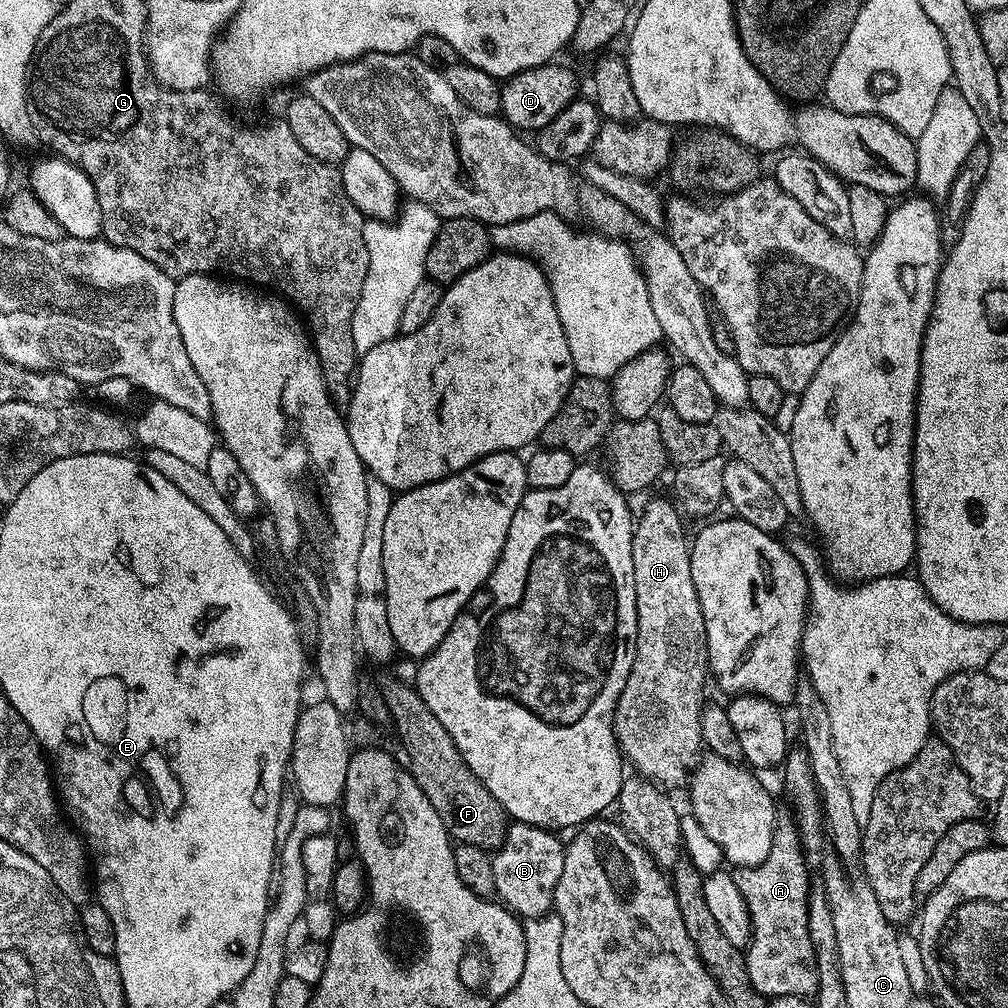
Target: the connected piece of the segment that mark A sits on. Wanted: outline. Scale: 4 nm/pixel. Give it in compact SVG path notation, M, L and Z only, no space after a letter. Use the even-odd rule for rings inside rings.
M788 822L777 823L776 833L770 846L770 854L758 866L753 868L736 868L731 873L733 882L741 892L746 916L752 919L752 945L746 948L746 967L748 981L752 989L765 998L782 995L794 995L808 998L817 991L816 955L808 933L808 894L810 879L804 866L806 854L800 847L800 836L795 827Z

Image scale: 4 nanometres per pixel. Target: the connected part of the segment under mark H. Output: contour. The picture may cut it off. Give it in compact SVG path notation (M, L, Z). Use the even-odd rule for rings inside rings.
M651 501L645 512L635 521L632 530L634 554L634 594L638 610L636 653L630 678L616 703L616 743L627 763L637 768L639 775L649 782L668 784L671 780L689 779L701 759L702 710L706 703L704 679L710 676L708 666L708 639L698 590L690 578L689 533L684 533L677 509L664 502Z

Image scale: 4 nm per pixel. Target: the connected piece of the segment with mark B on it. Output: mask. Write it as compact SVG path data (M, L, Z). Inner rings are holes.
M513 821L507 825L503 839L491 857L497 897L523 919L547 915L555 903L553 892L561 878L566 851L563 841L555 836L549 829Z

